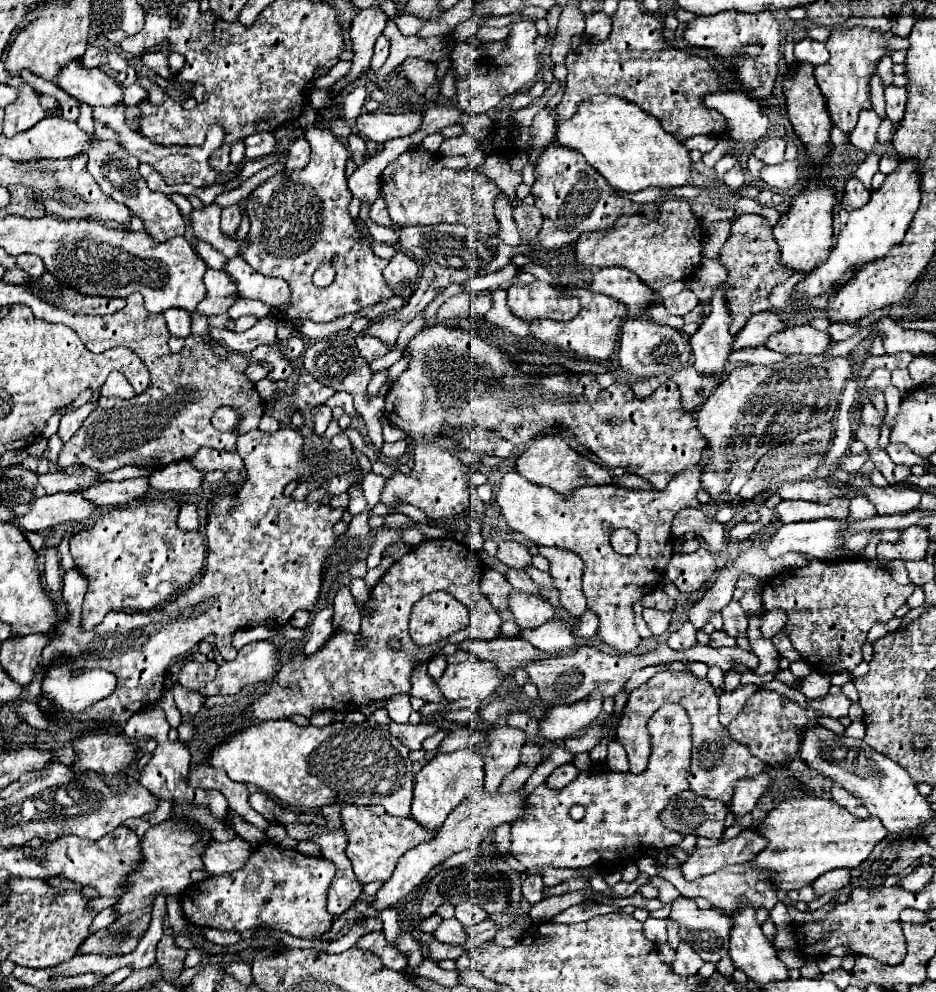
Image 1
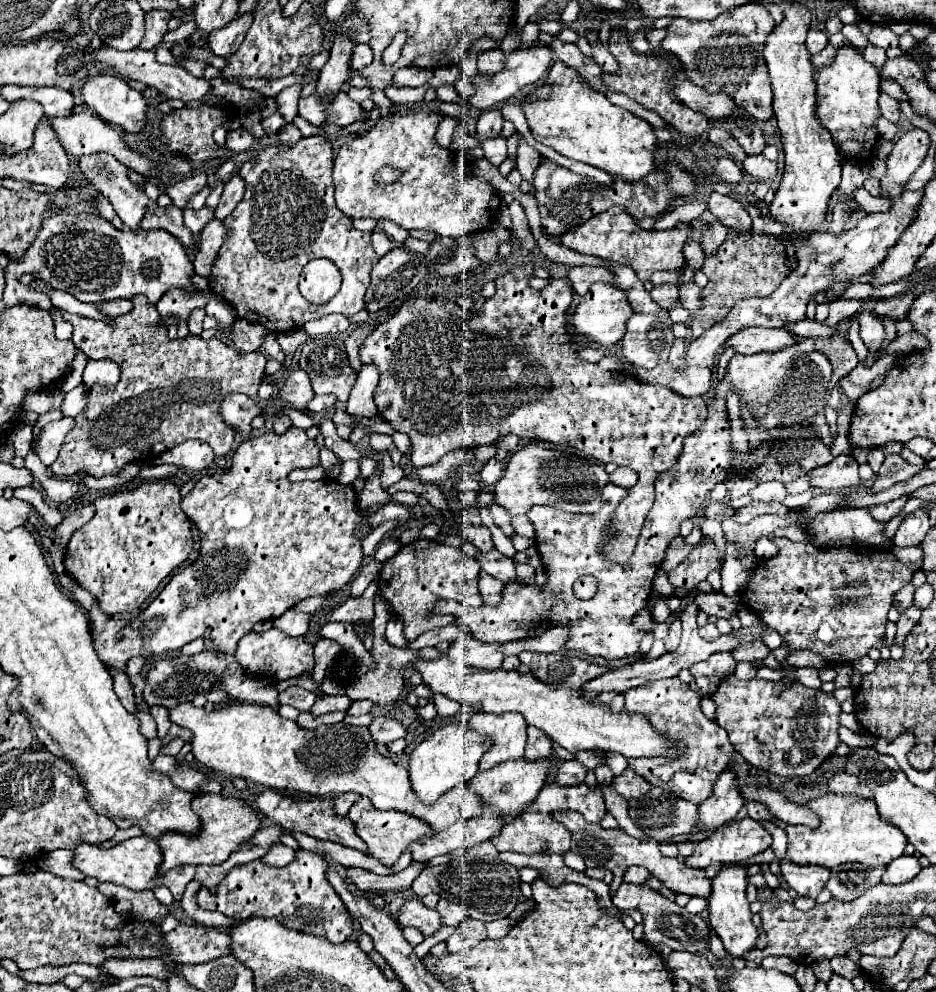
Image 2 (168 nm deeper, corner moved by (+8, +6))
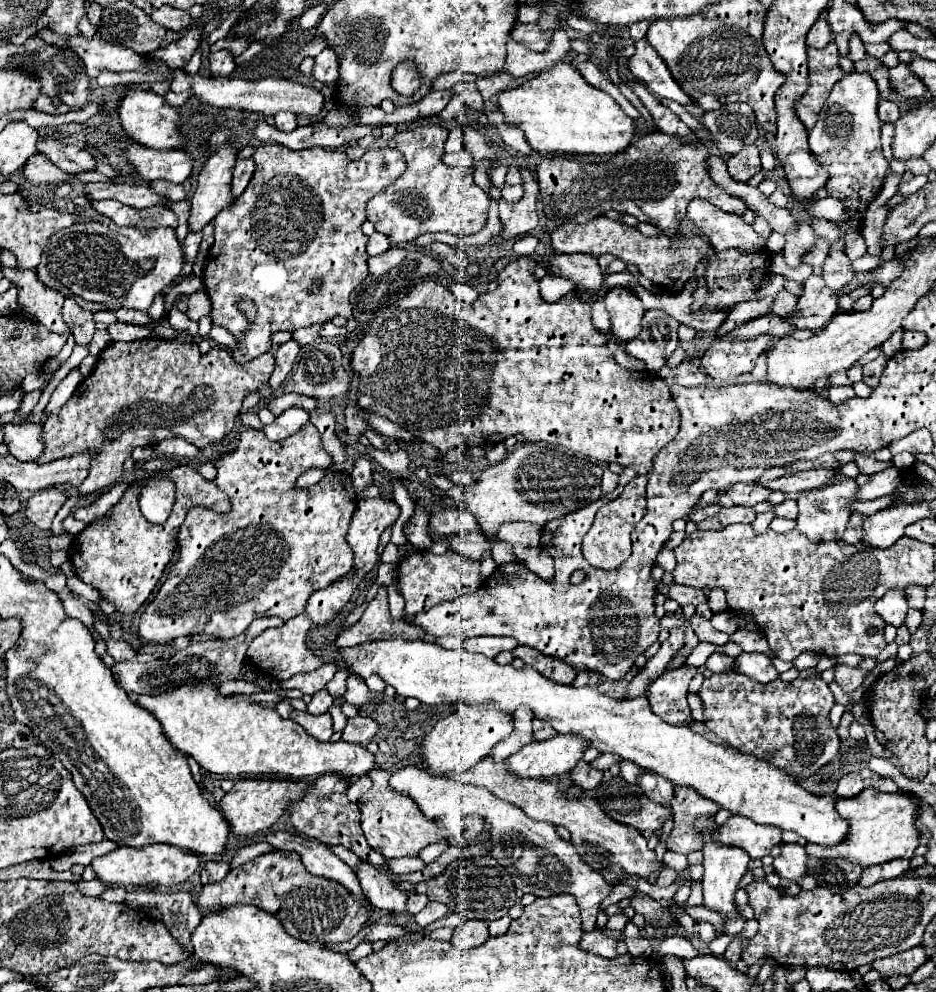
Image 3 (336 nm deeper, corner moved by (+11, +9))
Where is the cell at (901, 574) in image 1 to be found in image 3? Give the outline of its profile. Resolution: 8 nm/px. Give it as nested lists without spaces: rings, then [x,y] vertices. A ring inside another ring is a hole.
[[[887,590],[883,598],[877,600],[875,604],[875,612],[887,622],[893,624],[895,628],[903,624],[905,614],[907,614],[909,606],[907,606],[907,596],[901,590]]]

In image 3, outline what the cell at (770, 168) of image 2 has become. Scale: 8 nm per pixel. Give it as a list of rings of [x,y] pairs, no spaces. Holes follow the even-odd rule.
[[[747,146],[747,148],[743,148],[739,154],[731,156],[731,158],[727,160],[727,166],[729,166],[729,174],[731,174],[735,180],[747,182],[753,174],[761,172],[759,150],[757,150],[755,146]]]

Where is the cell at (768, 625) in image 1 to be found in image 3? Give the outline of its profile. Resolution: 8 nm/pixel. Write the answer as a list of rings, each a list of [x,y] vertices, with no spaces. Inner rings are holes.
[[[713,588],[709,592],[709,608],[717,614],[717,612],[723,612],[727,608],[727,602],[725,602],[725,590],[721,588]]]

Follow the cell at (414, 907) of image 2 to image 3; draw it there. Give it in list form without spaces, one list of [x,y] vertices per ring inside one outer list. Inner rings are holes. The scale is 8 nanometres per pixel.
[[[363,862],[357,870],[357,878],[365,896],[375,908],[389,912],[407,912],[407,894],[387,878],[387,870],[383,866]]]

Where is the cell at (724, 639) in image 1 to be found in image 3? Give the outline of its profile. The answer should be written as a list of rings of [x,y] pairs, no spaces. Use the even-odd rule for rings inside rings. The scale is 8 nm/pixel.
[[[693,616],[691,618],[691,626],[693,626],[693,630],[695,630],[695,634],[697,634],[697,638],[701,642],[713,642],[713,644],[721,646],[721,644],[725,644],[729,640],[729,634],[715,630],[711,626],[711,622],[705,620],[705,618],[701,618],[701,616]]]

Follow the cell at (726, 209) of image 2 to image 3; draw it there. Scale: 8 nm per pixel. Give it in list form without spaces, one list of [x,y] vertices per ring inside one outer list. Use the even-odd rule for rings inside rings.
[[[695,198],[687,208],[687,218],[709,238],[717,252],[733,246],[741,250],[759,250],[765,246],[765,240],[745,224],[743,216],[723,212],[709,200]]]

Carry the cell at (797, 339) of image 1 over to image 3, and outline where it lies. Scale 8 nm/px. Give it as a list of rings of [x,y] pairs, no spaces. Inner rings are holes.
[[[761,334],[749,340],[715,340],[701,358],[701,366],[713,378],[733,382],[735,376],[751,372],[759,354],[769,346],[771,336]]]

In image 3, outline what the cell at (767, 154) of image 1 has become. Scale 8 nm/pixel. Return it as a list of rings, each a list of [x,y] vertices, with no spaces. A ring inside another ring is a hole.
[[[723,104],[701,118],[723,154],[737,154],[757,140],[757,120],[747,104]]]

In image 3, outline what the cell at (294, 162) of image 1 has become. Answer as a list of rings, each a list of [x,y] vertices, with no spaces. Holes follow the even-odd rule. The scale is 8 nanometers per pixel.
[[[279,112],[275,116],[275,126],[283,132],[293,132],[297,128],[297,116],[289,114],[289,112]]]

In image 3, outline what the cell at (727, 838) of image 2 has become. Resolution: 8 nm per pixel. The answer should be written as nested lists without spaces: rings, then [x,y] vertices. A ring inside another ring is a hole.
[[[733,814],[711,834],[711,838],[725,846],[737,846],[751,858],[763,858],[775,844],[781,842],[781,828],[761,826],[749,818]]]

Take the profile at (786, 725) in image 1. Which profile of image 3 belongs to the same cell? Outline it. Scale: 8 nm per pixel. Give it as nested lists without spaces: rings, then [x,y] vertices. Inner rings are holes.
[[[739,672],[711,674],[701,686],[699,698],[705,708],[705,726],[735,750],[769,762],[793,778],[807,778],[833,760],[839,750],[839,736],[831,726],[829,712],[833,694],[819,676],[793,682],[755,682]]]

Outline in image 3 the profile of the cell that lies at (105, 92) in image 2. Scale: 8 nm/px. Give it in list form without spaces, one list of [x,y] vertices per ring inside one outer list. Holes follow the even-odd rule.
[[[125,90],[125,96],[119,100],[117,106],[117,116],[119,122],[123,126],[123,130],[135,140],[141,142],[147,148],[157,148],[157,150],[165,150],[165,148],[181,148],[183,140],[177,132],[177,124],[179,124],[179,114],[173,106],[165,104],[163,96],[147,92],[147,90]]]

